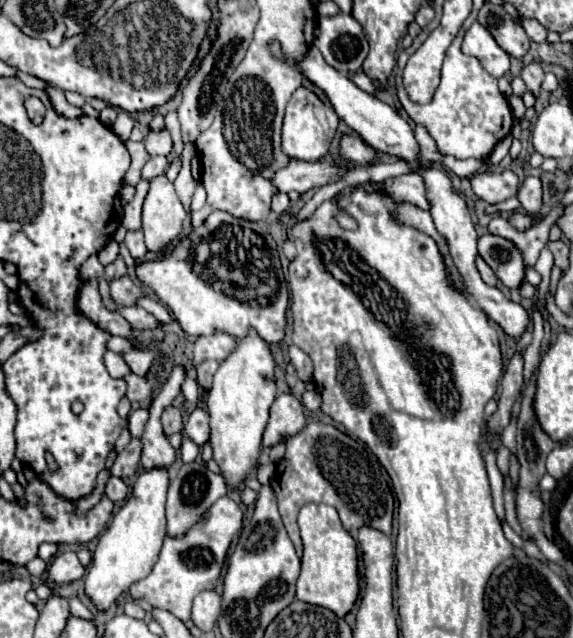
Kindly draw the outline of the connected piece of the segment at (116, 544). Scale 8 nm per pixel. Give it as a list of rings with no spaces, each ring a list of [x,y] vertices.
[[[150,468],[144,470],[132,490],[132,498],[118,510],[112,518],[108,530],[100,536],[94,562],[86,572],[86,594],[92,598],[98,610],[108,610],[116,598],[130,588],[136,580],[142,580],[152,570],[160,544],[166,536],[166,516],[164,502],[168,490],[168,468]]]

